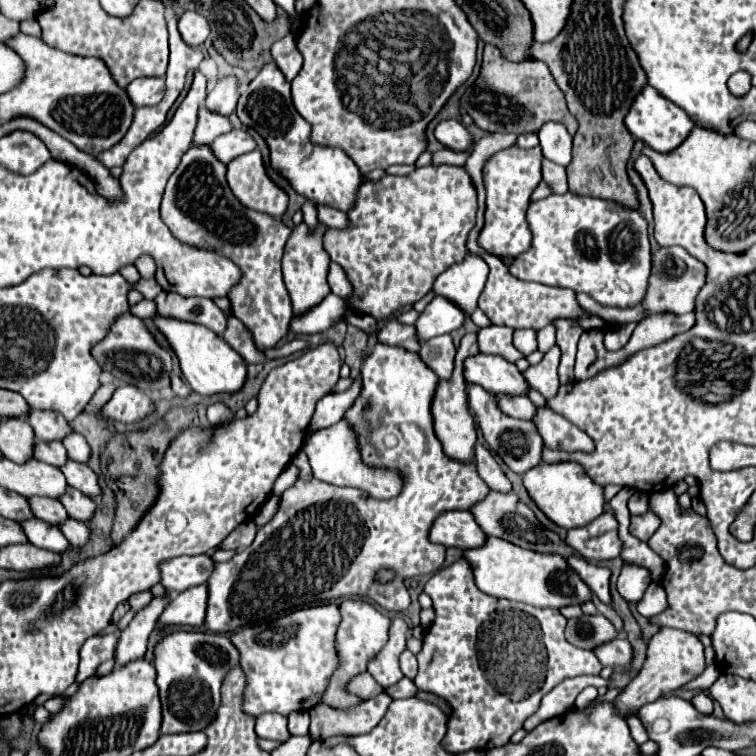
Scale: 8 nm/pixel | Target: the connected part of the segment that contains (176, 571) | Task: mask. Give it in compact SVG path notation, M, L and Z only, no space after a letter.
M178 556L174 560L166 560L162 570L162 586L168 592L184 592L192 586L206 584L212 574L214 560L210 556Z

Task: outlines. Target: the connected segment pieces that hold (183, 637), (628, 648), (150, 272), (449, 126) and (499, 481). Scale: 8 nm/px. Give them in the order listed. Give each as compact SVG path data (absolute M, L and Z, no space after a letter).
M174 632L154 650L158 688L162 700L162 734L182 734L208 728L220 708L220 686L232 668L240 666L240 654L224 634Z
M616 638L608 644L602 644L600 648L594 650L594 654L598 656L598 660L602 662L602 666L628 666L634 658L634 650L632 644L626 638Z
M140 256L134 266L138 268L140 276L142 278L154 278L154 272L156 272L156 266L154 266L154 260L150 256Z
M442 120L436 126L434 134L444 146L448 146L452 150L468 150L470 148L470 134L458 120Z
M476 444L474 448L474 460L478 464L478 476L488 484L490 490L498 490L498 492L512 492L512 484L506 478L506 474L500 470L498 462L494 460L494 456L482 446Z

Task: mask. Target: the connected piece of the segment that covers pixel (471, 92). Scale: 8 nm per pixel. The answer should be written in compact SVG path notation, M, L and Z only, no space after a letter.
M486 44L484 48L484 62L478 80L464 92L460 98L462 108L472 116L474 124L486 132L536 132L542 128L544 122L560 122L566 126L568 134L574 136L578 130L576 118L568 112L564 94L556 86L548 66L540 60L528 62L508 62L500 52Z

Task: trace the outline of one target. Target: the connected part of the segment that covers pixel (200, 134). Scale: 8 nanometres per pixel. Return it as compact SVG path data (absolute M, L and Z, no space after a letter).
M200 108L198 126L194 132L194 144L212 144L220 134L232 130L228 116L220 116L218 112L208 112L208 108Z

